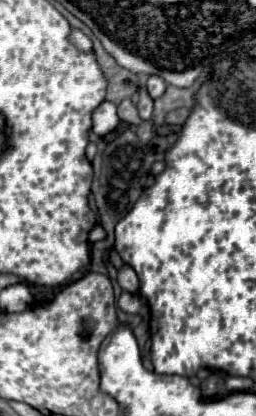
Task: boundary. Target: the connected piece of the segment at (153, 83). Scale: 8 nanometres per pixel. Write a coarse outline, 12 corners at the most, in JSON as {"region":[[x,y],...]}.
{"region":[[159,76],[147,78],[153,98],[163,96],[167,84]]}

